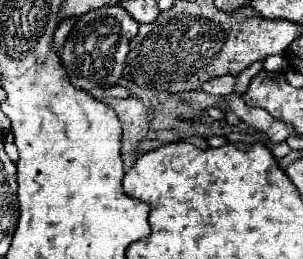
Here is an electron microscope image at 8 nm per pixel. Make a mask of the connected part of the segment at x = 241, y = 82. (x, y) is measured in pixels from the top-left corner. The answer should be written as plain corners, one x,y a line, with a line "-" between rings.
262,59
262,61
256,61
254,65
250,65
244,73
240,73
240,75
236,77
236,87
234,87
232,93
234,93
234,95
242,95
242,93
246,93
250,79
252,79
254,75
258,75
262,69
264,69
264,59

